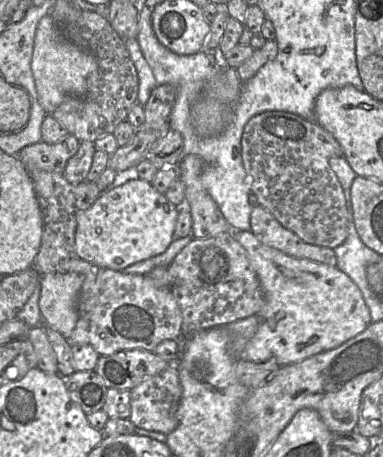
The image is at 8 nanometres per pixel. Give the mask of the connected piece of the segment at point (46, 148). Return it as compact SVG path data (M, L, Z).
M69 134L55 144L43 141L31 144L24 147L17 156L29 174L31 170L63 173L68 160L77 153L80 143L75 136Z

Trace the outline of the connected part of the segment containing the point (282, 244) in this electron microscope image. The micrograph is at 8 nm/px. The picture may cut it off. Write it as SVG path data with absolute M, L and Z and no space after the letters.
M260 205L252 207L250 226L250 231L266 246L289 256L336 266L334 249L304 242L292 231L283 227L268 210Z

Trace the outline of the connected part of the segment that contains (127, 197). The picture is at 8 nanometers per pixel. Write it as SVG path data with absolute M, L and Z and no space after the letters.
M132 173L118 175L118 183L105 192L86 210L77 214L75 247L79 258L101 268L122 271L126 267L160 255L174 240L179 208L169 202L150 182L136 178Z

